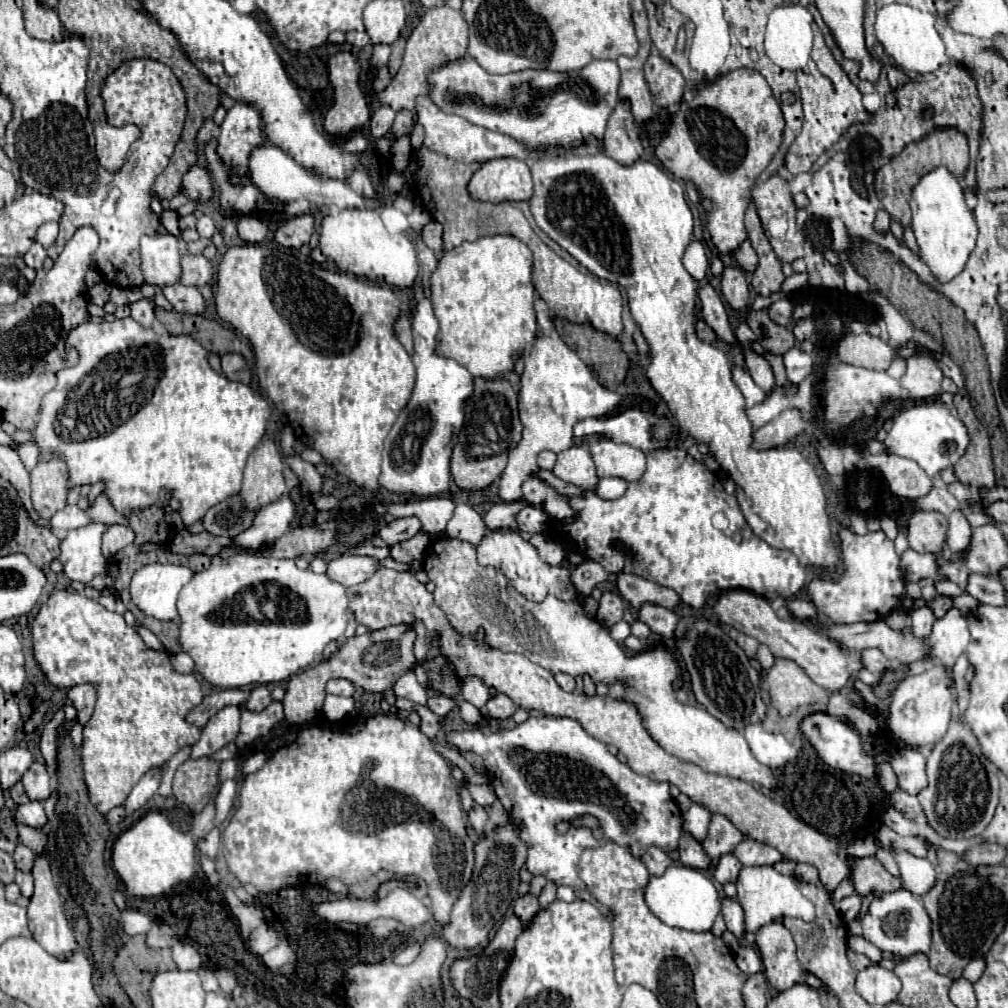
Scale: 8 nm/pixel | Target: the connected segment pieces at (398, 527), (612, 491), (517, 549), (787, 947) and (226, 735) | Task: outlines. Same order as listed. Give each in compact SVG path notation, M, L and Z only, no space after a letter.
M405 517L405 519L393 519L379 527L379 537L387 545L397 545L407 541L409 537L417 535L421 531L421 521L417 517Z
M605 477L595 487L595 493L603 499L619 499L627 489L627 481L621 477Z
M499 529L499 531L491 531L489 535L485 535L481 545L477 547L477 561L479 565L489 565L501 571L507 577L509 585L531 601L543 601L549 595L563 599L563 601L577 599L577 591L571 583L571 571L565 567L551 567L545 561L541 561L537 549L533 549L533 545L525 541L521 533L517 531Z
M767 923L755 933L765 977L777 991L785 991L797 983L803 983L803 971L797 961L795 941L783 923Z
M231 705L221 709L217 717L213 717L213 721L209 721L209 725L205 725L205 729L201 731L201 739L191 749L191 757L197 759L213 755L229 741L233 741L237 733L239 733L239 707Z

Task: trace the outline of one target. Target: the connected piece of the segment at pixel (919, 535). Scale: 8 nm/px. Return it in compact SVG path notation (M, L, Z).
M917 509L907 523L909 547L917 553L939 553L947 541L947 525L941 513Z

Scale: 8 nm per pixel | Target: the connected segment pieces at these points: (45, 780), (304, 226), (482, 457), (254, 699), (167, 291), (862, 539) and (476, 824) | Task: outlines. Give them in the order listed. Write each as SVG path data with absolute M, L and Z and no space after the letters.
M33 763L25 775L21 777L25 791L29 795L31 801L45 801L51 795L51 781L49 781L49 773L45 769L43 763Z
M301 215L279 227L275 233L275 241L283 247L301 247L309 243L313 233L315 233L315 219L311 215Z
M475 379L475 391L465 407L465 425L453 449L451 473L461 489L477 491L491 485L505 469L509 451L521 441L521 423L517 413L517 393L507 379Z
M259 685L259 687L255 687L255 689L251 691L245 707L247 707L249 711L263 711L271 701L273 701L273 699L271 699L271 693L269 693L267 685Z
M181 283L161 289L163 295L173 303L175 311L189 313L189 315L203 315L205 313L205 299L197 287L185 287Z
M841 529L839 531L839 541L841 541L841 551L843 551L843 573L839 579L831 577L815 577L809 583L809 595L811 601L815 603L817 609L821 609L829 621L837 625L849 625L849 623L859 623L859 621L877 621L887 617L887 613L895 607L899 607L901 597L905 595L905 579L899 571L899 555L895 553L895 545L883 531L869 531L865 535L857 535L851 529Z
M473 803L473 809L469 811L469 823L477 831L477 835L485 833L485 829L487 829L487 813L485 813L485 809L481 805Z

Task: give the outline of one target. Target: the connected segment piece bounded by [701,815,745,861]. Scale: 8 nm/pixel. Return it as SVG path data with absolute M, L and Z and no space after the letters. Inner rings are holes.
M713 815L709 823L707 837L701 841L703 851L709 855L711 861L717 861L721 855L731 853L741 841L743 833L723 815Z

